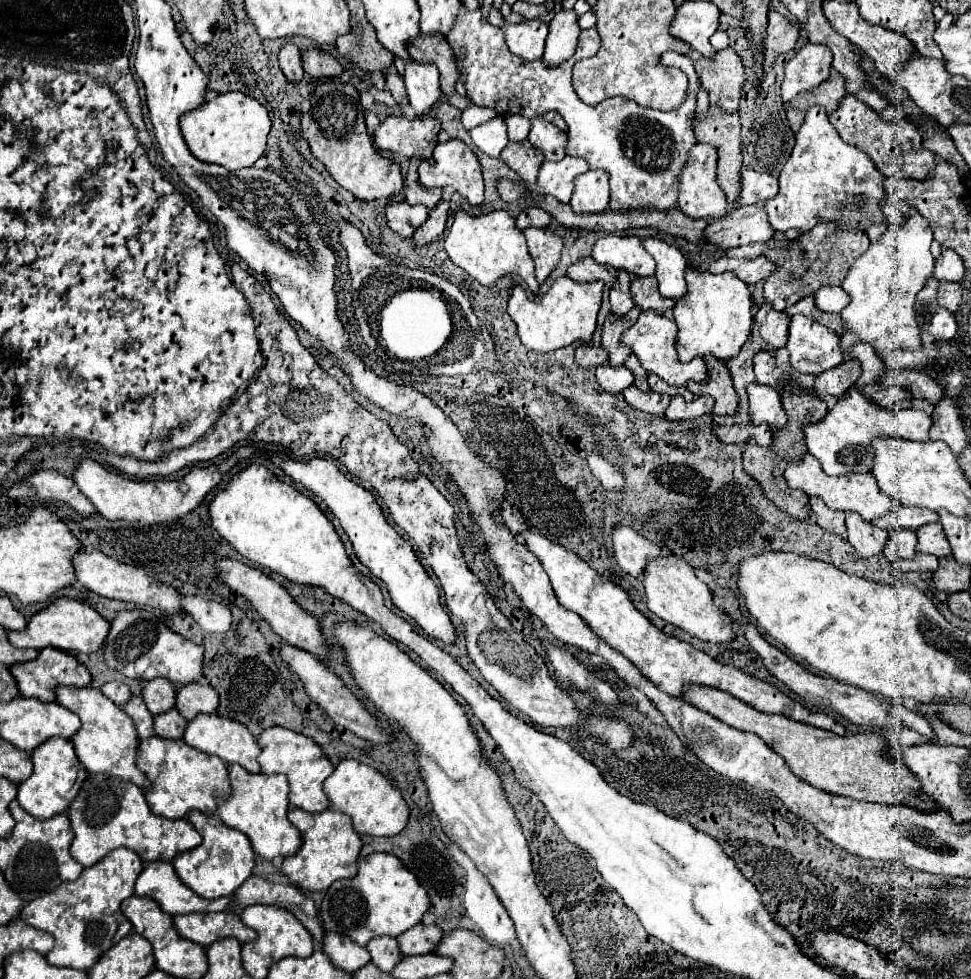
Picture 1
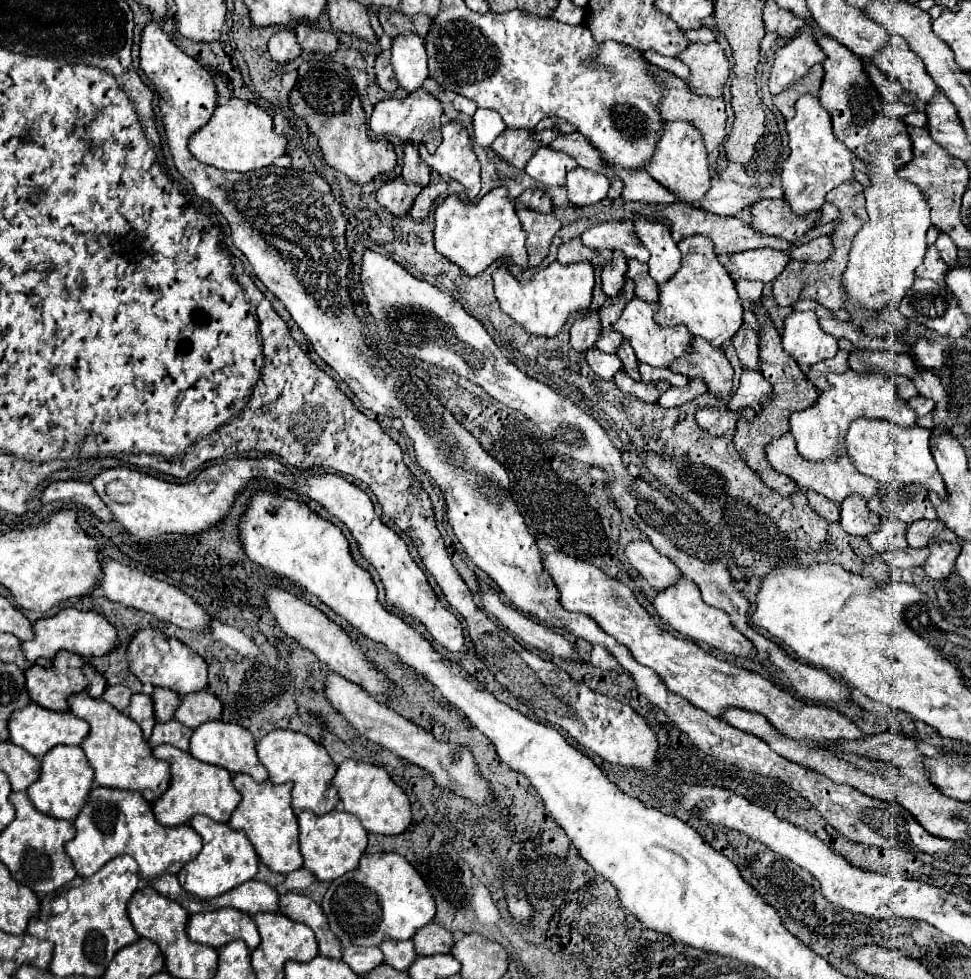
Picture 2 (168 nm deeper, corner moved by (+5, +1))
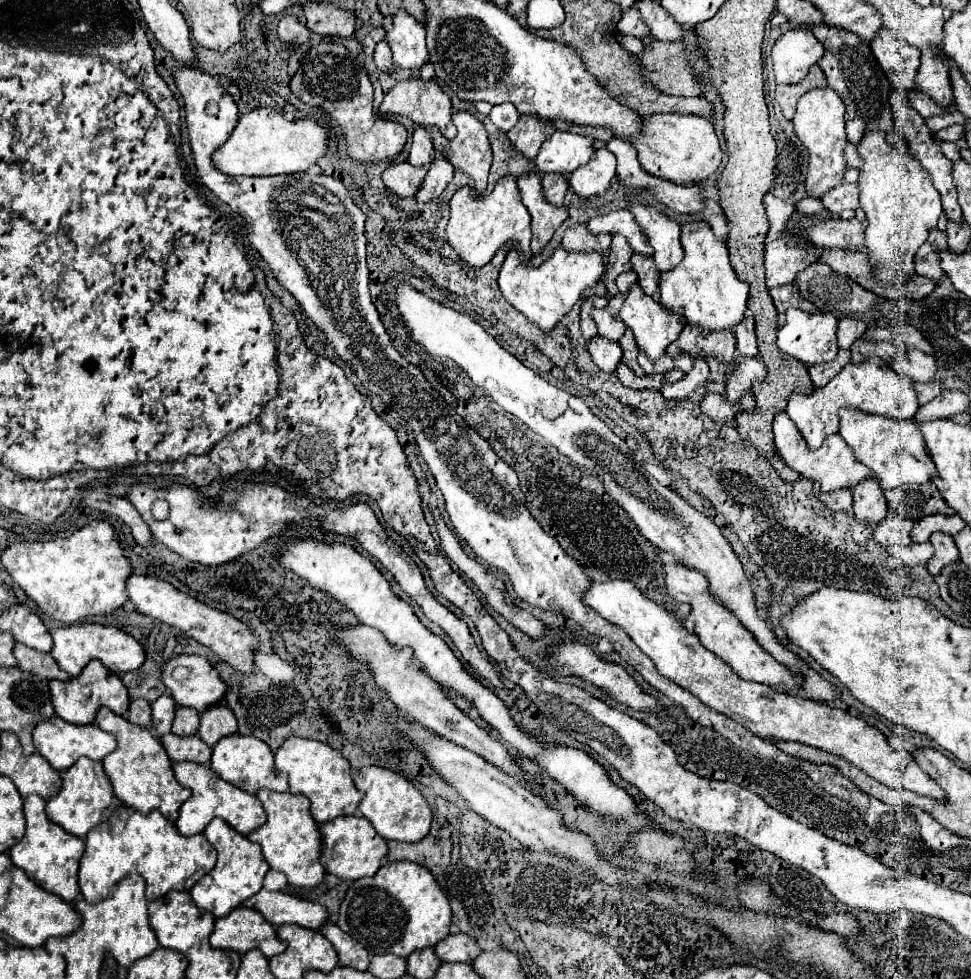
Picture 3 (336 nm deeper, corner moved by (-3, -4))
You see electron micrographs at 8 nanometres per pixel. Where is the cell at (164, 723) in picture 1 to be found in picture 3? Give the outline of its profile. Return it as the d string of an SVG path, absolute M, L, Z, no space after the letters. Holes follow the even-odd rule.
M168 733L162 737L162 745L172 761L196 761L208 765L208 759L212 755L212 749L198 735L178 737L174 733Z

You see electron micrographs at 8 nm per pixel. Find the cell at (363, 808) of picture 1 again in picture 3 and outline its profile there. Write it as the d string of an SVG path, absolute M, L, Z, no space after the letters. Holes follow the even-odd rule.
M364 767L356 773L354 785L358 791L364 793L364 797L358 805L358 815L366 817L374 825L374 829L380 837L404 841L404 843L416 843L428 835L430 821L432 821L430 807L428 807L426 799L422 797L422 793L402 775L392 773L390 769Z

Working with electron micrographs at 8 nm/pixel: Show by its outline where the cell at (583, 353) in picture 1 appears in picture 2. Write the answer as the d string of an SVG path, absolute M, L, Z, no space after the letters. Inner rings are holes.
M588 312L580 316L570 328L570 346L578 352L586 352L596 346L600 336L600 316L598 312Z

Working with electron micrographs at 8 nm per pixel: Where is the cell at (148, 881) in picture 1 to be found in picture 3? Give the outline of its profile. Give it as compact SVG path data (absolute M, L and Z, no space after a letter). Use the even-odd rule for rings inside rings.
M260 889L256 895L242 901L242 907L256 909L274 927L294 923L308 929L318 929L324 921L328 921L328 911L324 907L310 901L302 901L282 891Z

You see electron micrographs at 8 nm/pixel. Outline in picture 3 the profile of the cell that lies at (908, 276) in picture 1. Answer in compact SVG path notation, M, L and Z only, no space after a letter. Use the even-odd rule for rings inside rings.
M868 133L864 139L860 139L858 155L864 159L864 165L860 167L860 205L866 213L868 227L864 231L864 249L868 253L868 261L872 267L872 275L878 279L882 285L892 285L894 279L898 277L912 277L914 271L914 255L920 249L920 245L928 239L928 233L936 229L938 217L942 215L942 205L940 205L940 193L932 187L932 181L928 179L928 173L912 159L908 149L898 149L892 147L884 141L884 133Z

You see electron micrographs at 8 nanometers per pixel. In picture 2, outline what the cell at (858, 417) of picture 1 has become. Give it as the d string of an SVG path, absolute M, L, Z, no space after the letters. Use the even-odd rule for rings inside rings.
M854 370L842 374L832 372L828 374L828 384L830 388L818 394L812 408L792 412L790 416L790 432L798 442L798 452L812 462L846 454L844 436L854 418L888 418L902 426L916 424L916 414L910 410L906 400L898 396L894 382L886 374L880 374L880 370L868 374L854 374Z

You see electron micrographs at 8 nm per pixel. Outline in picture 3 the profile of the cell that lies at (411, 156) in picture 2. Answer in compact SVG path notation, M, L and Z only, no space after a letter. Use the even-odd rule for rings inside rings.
M416 127L414 135L412 135L412 147L410 147L408 163L414 167L426 167L434 161L434 157L436 157L436 151L432 147L430 133L424 131L424 127Z

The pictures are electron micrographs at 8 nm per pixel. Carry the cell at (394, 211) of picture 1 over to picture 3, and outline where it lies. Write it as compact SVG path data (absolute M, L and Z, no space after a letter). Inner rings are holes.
M392 163L384 175L384 185L398 197L414 197L426 177L428 167L412 167L410 163Z

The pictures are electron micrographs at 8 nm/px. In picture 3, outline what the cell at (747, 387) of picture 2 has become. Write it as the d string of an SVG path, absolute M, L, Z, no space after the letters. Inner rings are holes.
M740 357L734 371L728 375L728 385L726 385L728 401L738 405L740 399L746 393L750 393L756 383L762 383L762 381L766 381L766 365L760 359Z

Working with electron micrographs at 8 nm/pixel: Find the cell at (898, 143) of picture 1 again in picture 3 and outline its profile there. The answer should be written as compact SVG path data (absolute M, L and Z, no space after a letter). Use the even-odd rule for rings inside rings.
M816 25L816 27L812 27L812 33L826 47L824 57L818 61L818 67L824 71L824 75L828 79L828 87L834 89L846 105L848 141L852 145L858 145L866 133L880 131L880 133L884 133L884 141L888 145L898 147L898 149L908 149L908 153L910 153L908 143L903 137L900 137L895 143L892 143L892 139L886 139L886 135L892 137L892 131L894 131L894 119L892 119L892 109L890 109L892 85L888 83L884 71L876 63L870 47L862 45L860 39L856 39L856 35L852 35L840 27Z

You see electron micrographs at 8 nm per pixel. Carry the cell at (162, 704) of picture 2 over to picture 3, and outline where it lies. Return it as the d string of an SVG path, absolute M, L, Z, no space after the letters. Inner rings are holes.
M178 707L174 721L172 721L172 733L176 735L194 735L196 727L200 725L200 715L192 707Z

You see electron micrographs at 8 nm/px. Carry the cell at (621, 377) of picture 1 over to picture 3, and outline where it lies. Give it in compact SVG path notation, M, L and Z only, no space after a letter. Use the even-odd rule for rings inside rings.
M592 339L588 341L588 351L592 355L592 361L604 371L604 373L614 373L618 363L622 361L622 355L620 355L620 345L618 343L612 343L608 339Z

